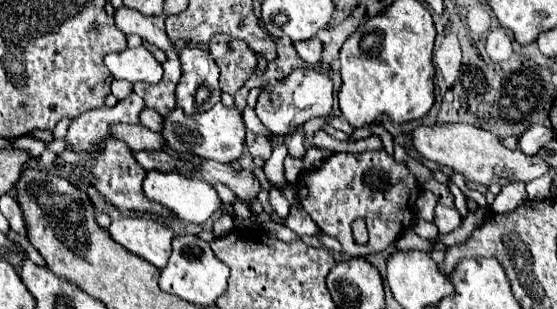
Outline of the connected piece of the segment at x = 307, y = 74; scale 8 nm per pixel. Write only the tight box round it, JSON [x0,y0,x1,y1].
[255,68,333,136]

